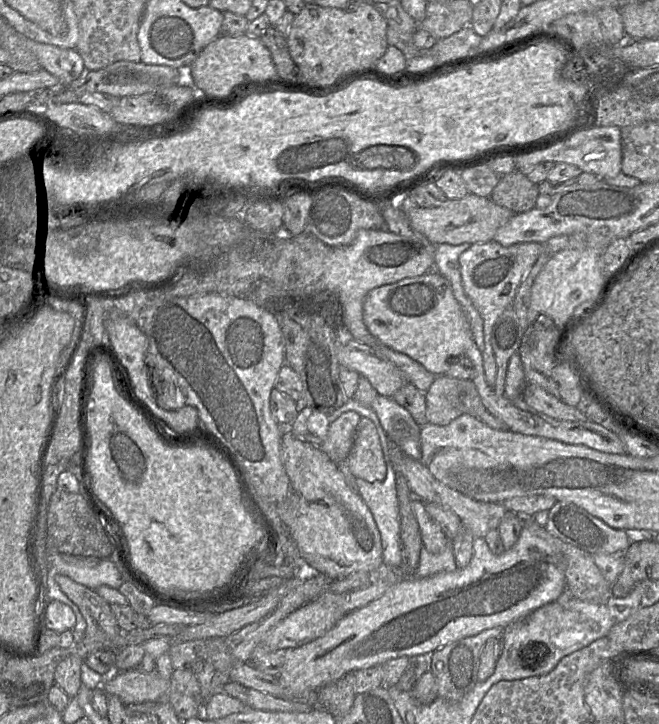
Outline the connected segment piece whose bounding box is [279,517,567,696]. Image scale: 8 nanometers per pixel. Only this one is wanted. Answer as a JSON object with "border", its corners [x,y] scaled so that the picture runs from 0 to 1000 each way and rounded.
{"border":[[[801,714],[794,715],[792,722],[785,749],[762,765],[748,765],[736,743],[721,743],[718,769],[706,785],[666,790],[643,798],[624,794],[590,812],[577,826],[525,848],[492,877],[455,894],[434,896],[423,942],[443,956],[442,961],[461,961],[530,928],[577,920],[608,906],[657,902],[684,887],[719,878],[733,870],[769,866],[798,854],[821,837],[845,830],[860,814],[859,773],[853,764],[829,747],[827,728]]]}

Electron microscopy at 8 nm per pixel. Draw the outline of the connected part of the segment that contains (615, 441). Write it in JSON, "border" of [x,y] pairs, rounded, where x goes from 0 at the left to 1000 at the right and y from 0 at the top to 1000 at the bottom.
{"border":[[[719,471],[706,485],[704,492],[716,500],[716,526],[725,539],[731,557],[748,575],[759,579],[768,586],[769,594],[792,598],[797,601],[841,606],[869,615],[886,615],[897,620],[924,627],[950,626],[947,612],[932,597],[895,580],[856,581],[841,579],[827,572],[818,570],[800,561],[795,561],[794,558],[781,557],[765,546],[754,547],[750,539],[750,533],[744,533],[737,528],[734,518],[733,490]]]}

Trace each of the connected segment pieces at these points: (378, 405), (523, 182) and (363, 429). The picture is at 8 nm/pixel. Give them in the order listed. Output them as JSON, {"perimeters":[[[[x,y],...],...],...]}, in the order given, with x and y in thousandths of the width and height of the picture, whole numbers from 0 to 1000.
{"perimeters":[[[[574,546],[563,558],[590,606],[602,613],[613,627],[637,635],[639,588],[621,568],[595,550]]],[[[788,236],[762,243],[750,258],[744,275],[778,294],[800,293],[813,285],[816,256]]],[[[548,576],[527,640],[534,656],[558,666],[580,664],[587,642],[569,586]]]]}

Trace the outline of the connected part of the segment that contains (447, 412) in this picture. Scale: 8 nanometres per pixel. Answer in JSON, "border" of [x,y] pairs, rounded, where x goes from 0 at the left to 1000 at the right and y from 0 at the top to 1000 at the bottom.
{"border":[[[665,518],[646,548],[646,575],[649,583],[662,587],[678,587],[703,572],[695,543],[698,523]]]}

